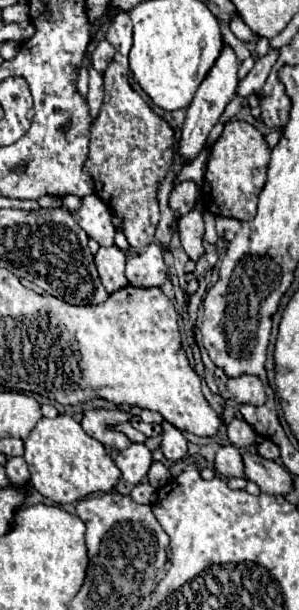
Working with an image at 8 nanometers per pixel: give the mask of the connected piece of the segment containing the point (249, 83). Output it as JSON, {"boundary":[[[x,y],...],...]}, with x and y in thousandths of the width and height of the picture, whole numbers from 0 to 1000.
{"boundary":[[[913,82],[906,89],[880,92],[880,95],[860,95],[846,115],[799,134],[793,154],[806,154],[806,157],[866,154],[893,125],[900,125],[900,118],[906,118],[906,111],[913,111],[913,105],[920,105],[920,98],[926,98],[926,82]]]}

